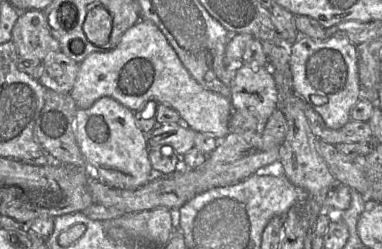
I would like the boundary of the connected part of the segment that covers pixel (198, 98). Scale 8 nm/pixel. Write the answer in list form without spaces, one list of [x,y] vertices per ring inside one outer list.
[[[143,18],[122,35],[114,49],[93,52],[79,64],[70,95],[78,109],[88,109],[98,99],[111,97],[135,112],[144,101],[152,100],[177,111],[196,132],[216,139],[223,139],[230,132],[228,123],[233,112],[230,98],[205,89],[192,78],[161,30]]]

